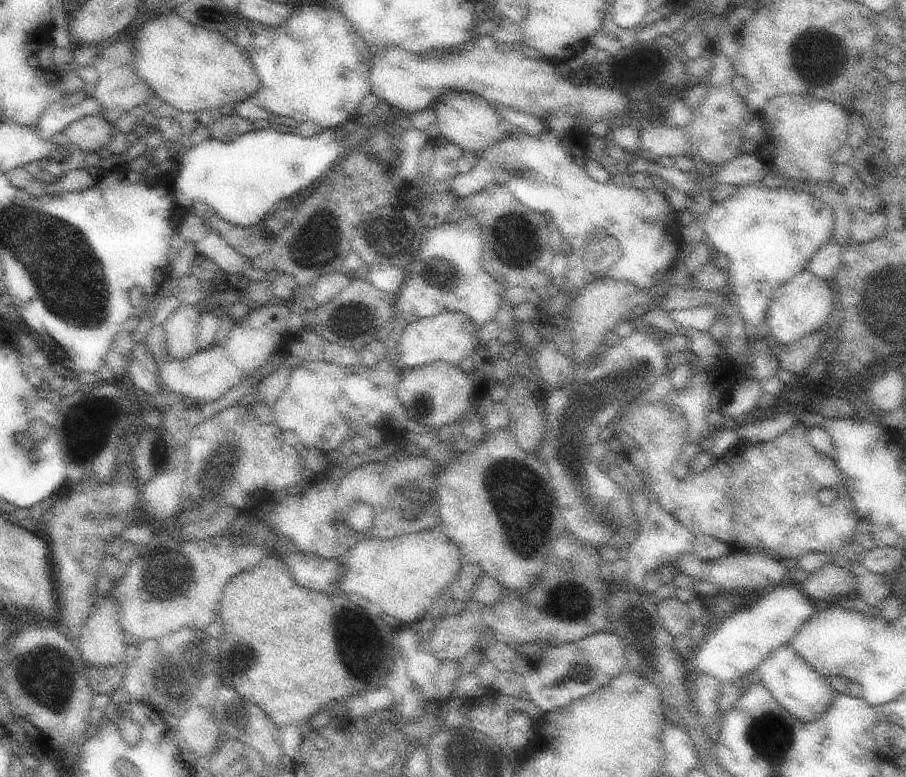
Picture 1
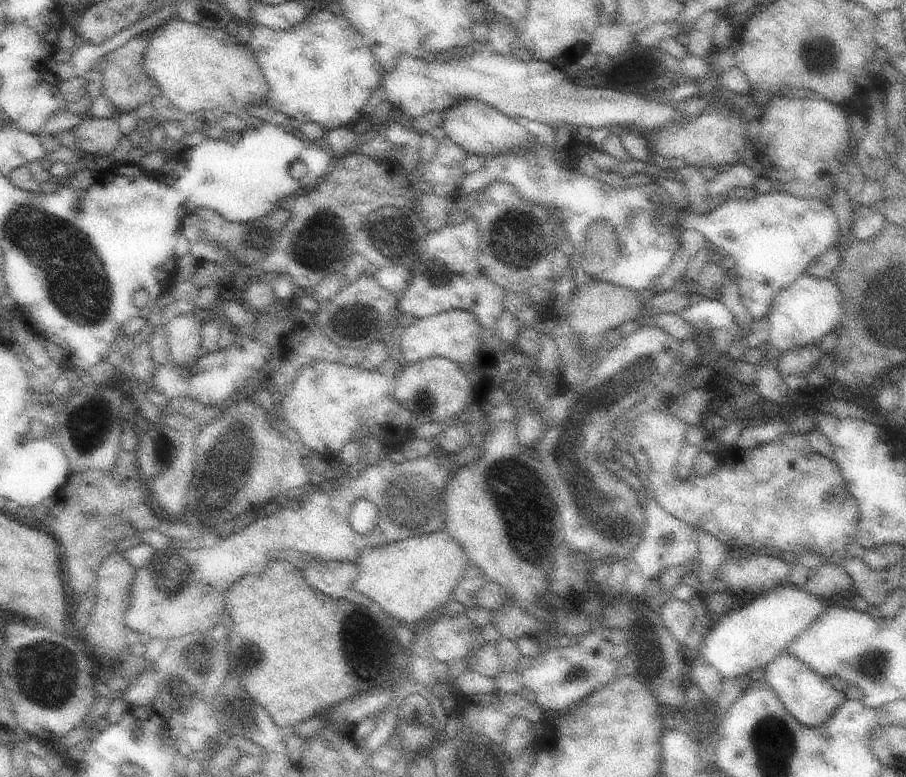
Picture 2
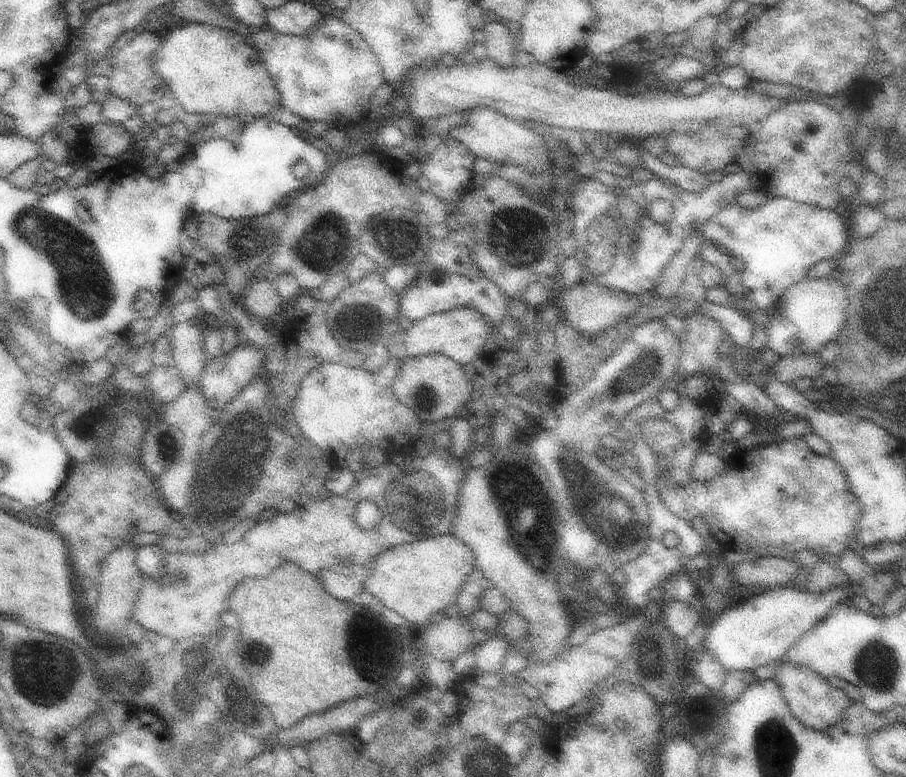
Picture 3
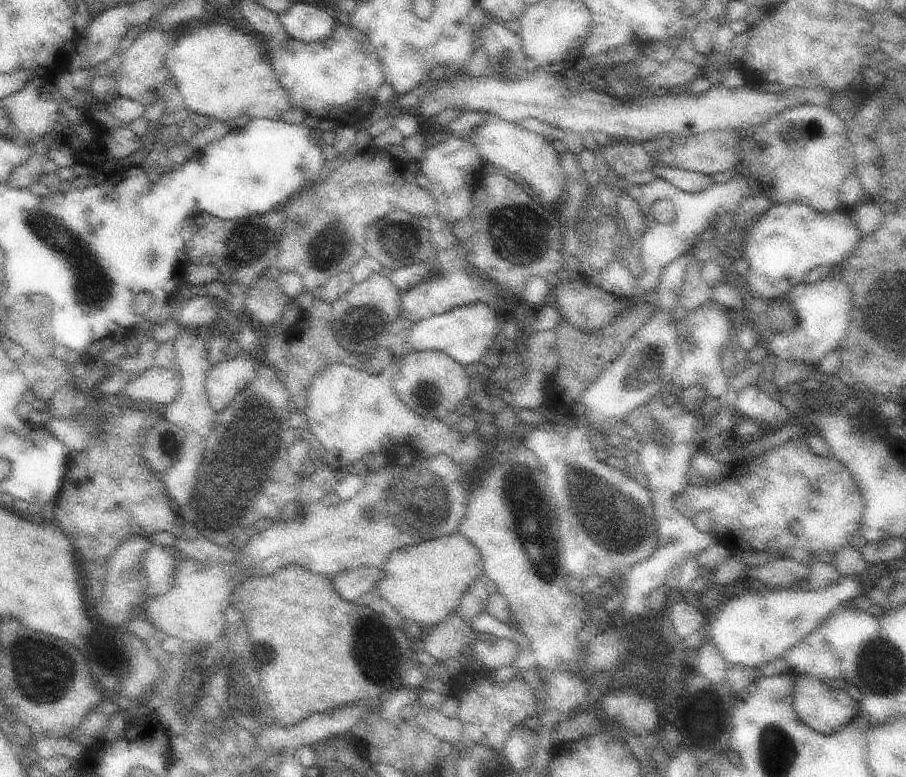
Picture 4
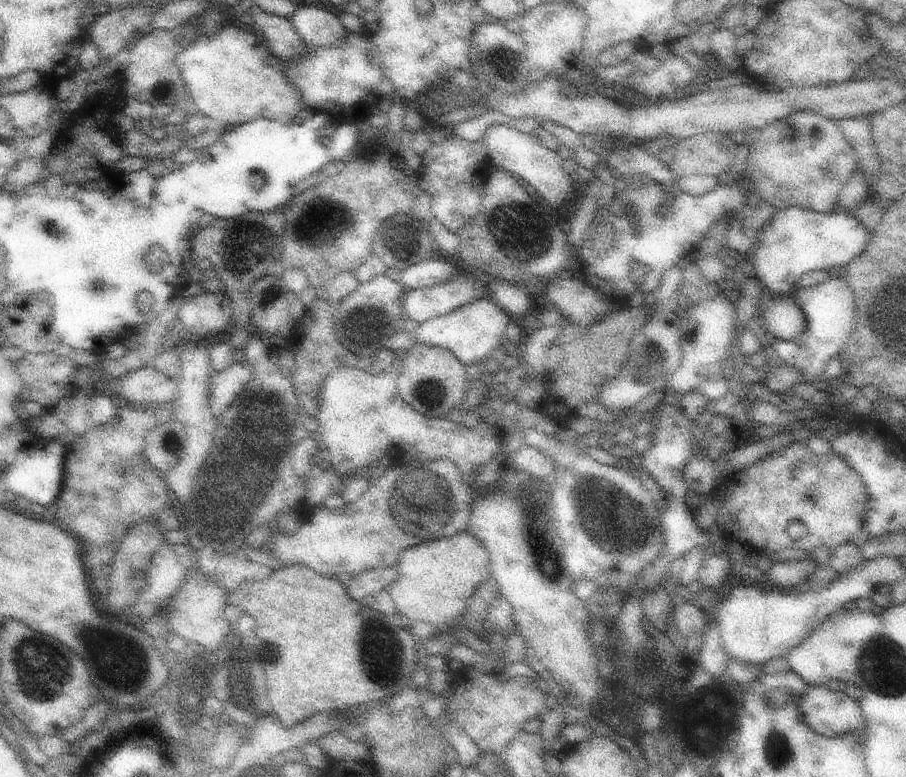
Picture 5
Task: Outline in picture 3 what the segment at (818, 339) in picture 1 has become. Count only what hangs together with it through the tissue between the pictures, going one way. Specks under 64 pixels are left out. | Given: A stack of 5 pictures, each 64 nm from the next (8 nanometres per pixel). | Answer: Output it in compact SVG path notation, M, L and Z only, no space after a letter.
M793 352L787 356L781 356L775 364L775 378L783 384L791 384L797 378L817 378L821 374L821 364L819 364L819 354L801 354Z

